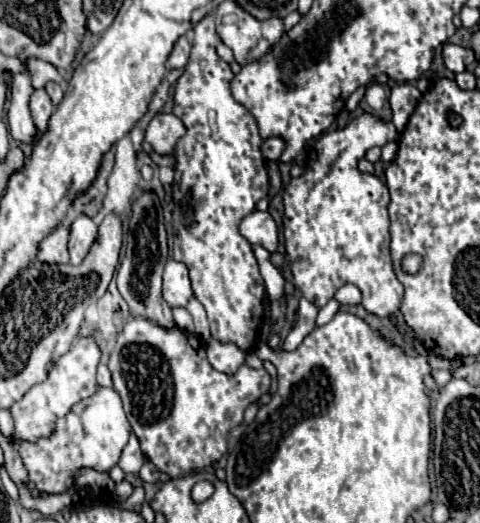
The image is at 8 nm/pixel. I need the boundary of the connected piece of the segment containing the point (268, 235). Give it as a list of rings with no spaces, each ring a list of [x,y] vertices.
[[[252,211],[246,215],[240,223],[240,233],[252,245],[262,245],[270,253],[278,247],[278,225],[268,211]]]

